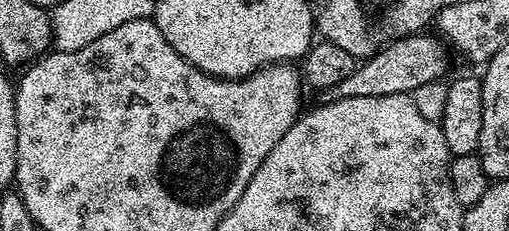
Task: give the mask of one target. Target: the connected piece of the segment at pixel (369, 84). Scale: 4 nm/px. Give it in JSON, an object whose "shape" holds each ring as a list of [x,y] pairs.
{"shape":[[[427,33],[404,34],[388,41],[391,43],[384,50],[383,47],[376,49],[371,57],[362,59],[352,74],[346,80],[341,80],[341,84],[333,84],[333,88],[318,91],[318,101],[336,102],[357,96],[410,95],[411,91],[416,90],[420,84],[429,84],[429,80],[443,78],[447,70],[449,47],[442,37]]]}

